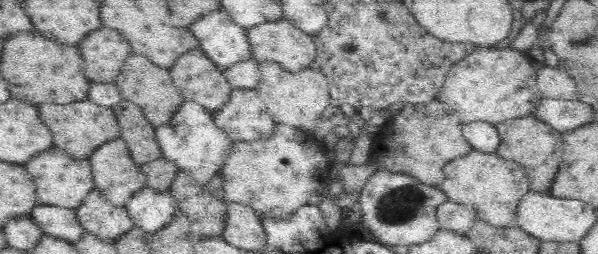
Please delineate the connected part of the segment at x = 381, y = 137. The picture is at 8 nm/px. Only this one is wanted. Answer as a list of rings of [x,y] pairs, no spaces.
[[[442,100],[406,104],[373,140],[369,162],[375,165],[375,170],[403,172],[428,186],[439,187],[445,180],[443,166],[473,149],[461,134],[462,125],[458,114]]]

